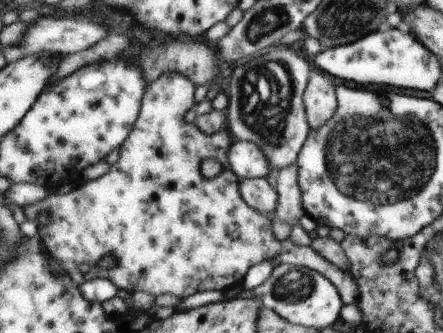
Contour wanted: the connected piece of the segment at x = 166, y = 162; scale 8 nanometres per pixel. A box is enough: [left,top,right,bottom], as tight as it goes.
[23,71,359,304]

